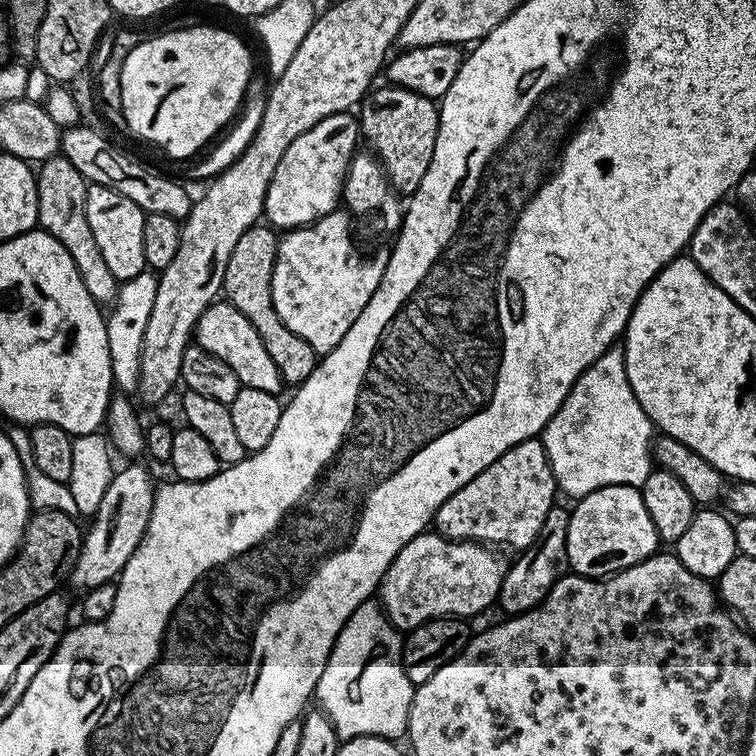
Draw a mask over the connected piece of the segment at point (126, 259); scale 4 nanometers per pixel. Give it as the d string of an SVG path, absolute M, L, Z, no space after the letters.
M88 184L84 213L86 222L94 234L94 242L98 242L98 250L102 250L102 259L118 282L134 278L134 274L145 271L142 226L146 214L137 204L130 202L126 194L118 194L118 190L110 186Z

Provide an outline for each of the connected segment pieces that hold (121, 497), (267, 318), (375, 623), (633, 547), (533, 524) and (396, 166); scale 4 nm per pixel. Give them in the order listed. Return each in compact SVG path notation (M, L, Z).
M140 462L129 463L132 464L129 468L124 468L121 472L119 469L113 475L110 486L106 486L106 494L102 494L102 502L98 506L98 510L91 517L90 523L92 525L86 528L83 533L78 562L72 568L70 577L70 584L80 588L79 590L113 583L126 566L126 562L130 562L134 550L138 550L138 542L142 542L142 538L146 534L146 526L150 522L150 510L154 506L154 498L156 497L156 488L154 483L152 484L151 474L142 465L136 463Z
M258 222L253 228L246 230L242 234L242 238L238 238L238 242L234 245L234 254L230 254L230 262L226 262L226 278L222 292L227 303L234 305L238 314L242 314L242 318L246 318L250 322L250 326L254 326L254 330L258 330L258 338L262 338L262 346L266 346L270 358L274 358L274 366L278 366L278 374L284 380L285 385L299 386L304 383L306 378L310 378L310 374L316 368L318 354L312 349L310 342L306 342L306 338L298 338L298 334L294 334L294 330L290 330L286 326L286 322L282 322L282 318L278 318L278 310L274 310L272 271L276 261L277 243L277 229L267 223Z
M375 599L358 606L354 614L350 614L346 626L342 626L332 652L328 655L326 670L322 670L322 678L318 678L314 693L315 699L320 699L319 711L330 718L341 741L353 740L359 736L380 736L383 740L395 741L407 733L414 686L410 678L406 678L406 670L400 661L401 647L401 633L388 621L384 609Z
M615 484L594 490L575 501L566 534L568 568L577 576L607 578L657 555L662 541L646 510L640 488Z
M533 438L518 442L518 446L506 450L506 454L490 462L490 466L482 470L482 474L470 478L470 482L466 482L462 490L450 494L450 498L446 498L446 502L442 502L442 506L436 511L434 528L447 540L475 540L485 546L501 544L504 548L523 550L529 548L540 536L542 522L546 522L546 514L550 514L550 510L557 503L556 496L558 497L556 479L544 449L544 441Z
M373 87L359 105L360 134L366 144L368 140L367 147L380 161L391 191L401 192L408 198L422 186L422 178L426 178L426 170L430 170L430 158L434 158L434 142L438 138L440 110L437 101L414 90L383 87Z

